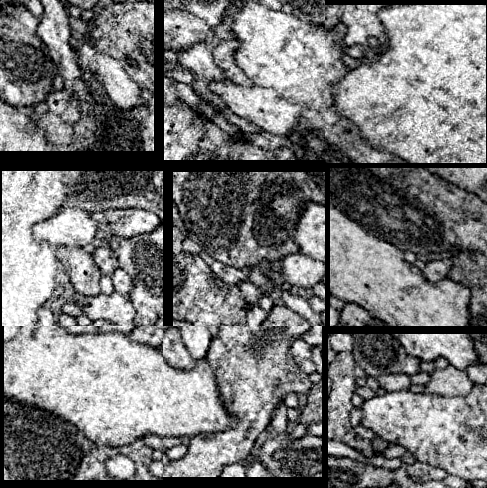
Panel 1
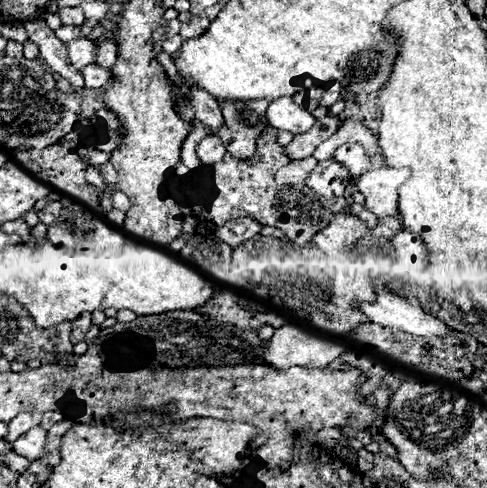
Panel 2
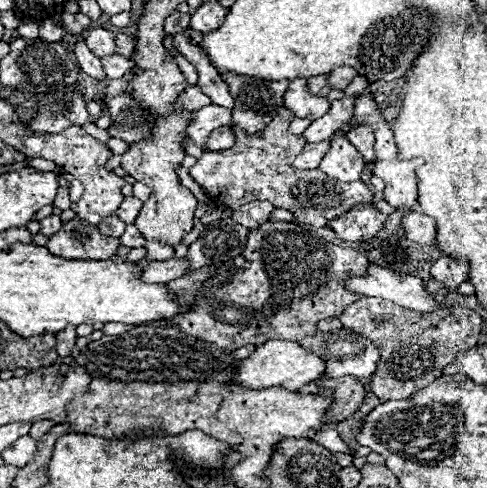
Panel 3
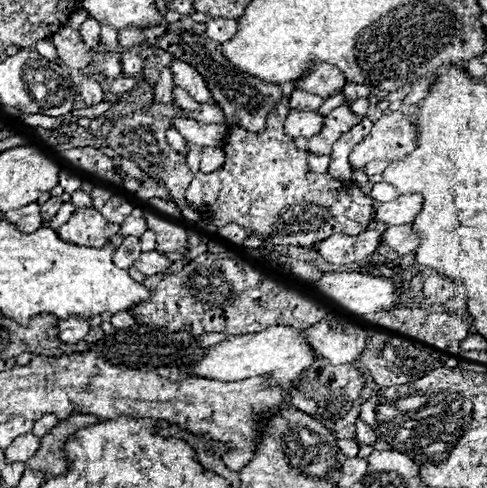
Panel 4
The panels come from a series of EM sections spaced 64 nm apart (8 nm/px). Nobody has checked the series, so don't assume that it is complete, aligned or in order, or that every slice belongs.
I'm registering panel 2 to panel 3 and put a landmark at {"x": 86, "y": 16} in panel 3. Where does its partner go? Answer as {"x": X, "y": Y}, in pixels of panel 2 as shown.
{"x": 72, "y": 30}

